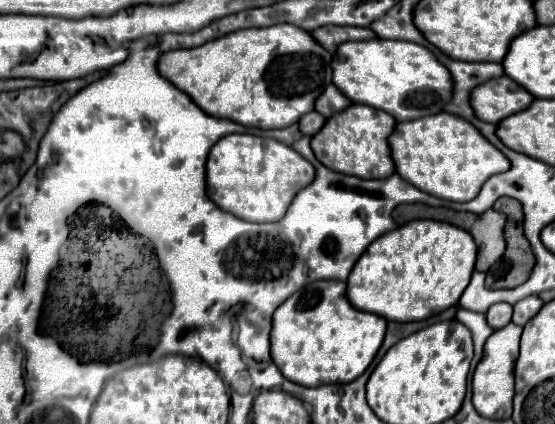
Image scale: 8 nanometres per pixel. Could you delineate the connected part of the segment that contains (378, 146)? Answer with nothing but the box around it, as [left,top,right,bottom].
[310,104,396,178]

